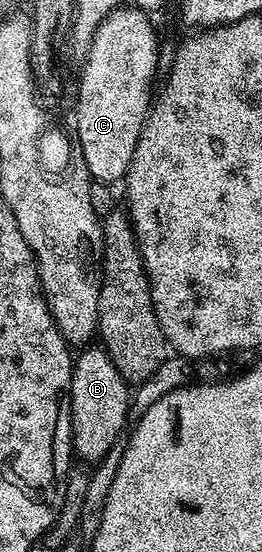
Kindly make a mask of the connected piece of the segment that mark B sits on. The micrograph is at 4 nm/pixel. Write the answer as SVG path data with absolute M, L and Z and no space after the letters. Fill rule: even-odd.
M105 348L81 350L74 357L74 370L70 380L70 432L72 449L89 463L97 463L108 451L119 444L118 436L126 425L126 416L132 413L132 389L116 371L116 363Z

